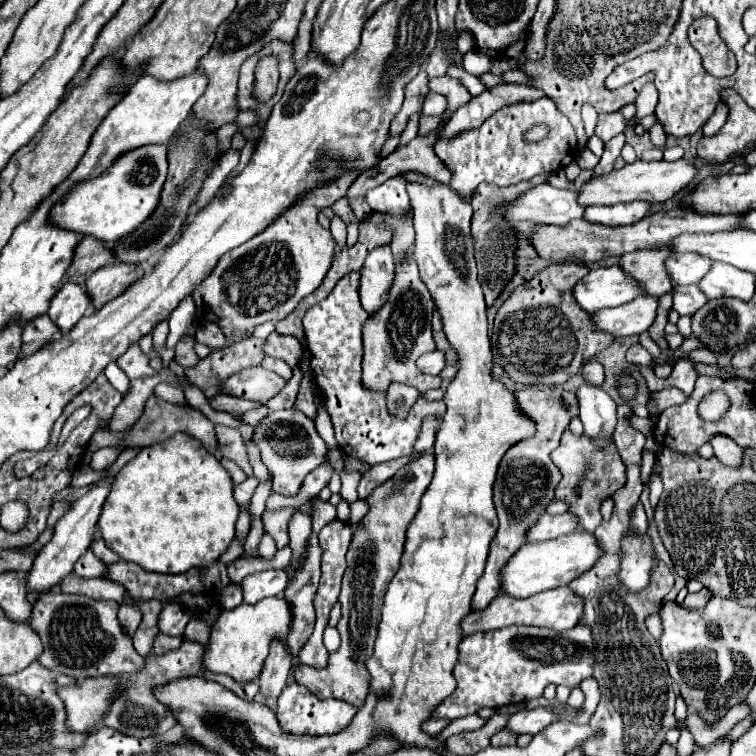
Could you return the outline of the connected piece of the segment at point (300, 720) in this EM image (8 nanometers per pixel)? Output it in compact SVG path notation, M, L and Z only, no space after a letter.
M300 684L286 686L278 698L278 708L276 708L278 722L282 724L282 728L286 728L286 732L312 734L312 736L340 732L342 728L346 728L346 724L350 724L350 720L356 716L356 712L358 712L356 706L352 706L344 700L336 700L336 698L320 700L306 686L300 686Z

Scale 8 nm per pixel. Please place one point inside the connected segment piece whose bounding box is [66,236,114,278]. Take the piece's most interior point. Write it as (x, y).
(89, 255)

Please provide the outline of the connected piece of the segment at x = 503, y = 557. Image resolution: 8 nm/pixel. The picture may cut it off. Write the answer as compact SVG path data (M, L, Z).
M530 386L524 390L516 390L514 400L518 410L536 424L536 434L516 442L506 452L506 456L498 466L498 476L494 482L494 506L498 512L500 526L494 540L490 542L486 568L476 586L472 610L484 608L494 596L502 594L498 592L498 572L502 564L506 564L506 560L526 542L526 528L530 528L530 524L534 524L534 520L538 520L538 516L544 514L546 506L552 502L554 488L558 484L558 478L562 476L554 466L554 462L550 460L550 452L558 448L560 436L568 428L572 416L578 416L578 404L574 400L574 392L566 392L560 386L554 388Z

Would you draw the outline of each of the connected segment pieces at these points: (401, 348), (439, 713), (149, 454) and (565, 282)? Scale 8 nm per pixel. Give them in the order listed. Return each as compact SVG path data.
M412 256L396 262L390 296L378 312L370 314L362 326L362 380L370 390L388 390L390 382L402 382L414 388L438 388L440 378L422 376L416 368L416 358L434 350L432 340L432 314L434 302L426 284L418 276L418 266Z
M510 626L510 628L500 628L494 632L464 636L458 646L460 656L458 656L458 664L454 668L454 678L456 678L458 686L452 692L452 696L448 696L448 700L442 702L434 710L434 718L454 720L454 718L474 714L482 706L500 708L506 704L528 702L532 698L540 698L548 684L564 684L568 688L576 688L592 672L592 664L594 664L594 658L590 654L592 644L594 644L594 640L590 636L590 628L580 628L580 626L566 630L566 632L534 628L534 626Z
M174 434L164 442L142 448L120 472L102 506L98 528L110 550L122 560L136 562L142 568L166 574L186 572L190 568L216 562L234 540L234 526L240 514L232 496L232 478L216 456L208 454L198 440L186 434Z
M550 264L532 280L518 286L508 300L498 308L492 328L492 356L494 364L504 368L510 380L520 384L564 384L578 374L582 366L614 336L594 332L590 328L590 314L582 312L570 300L570 288L590 272L580 264Z

